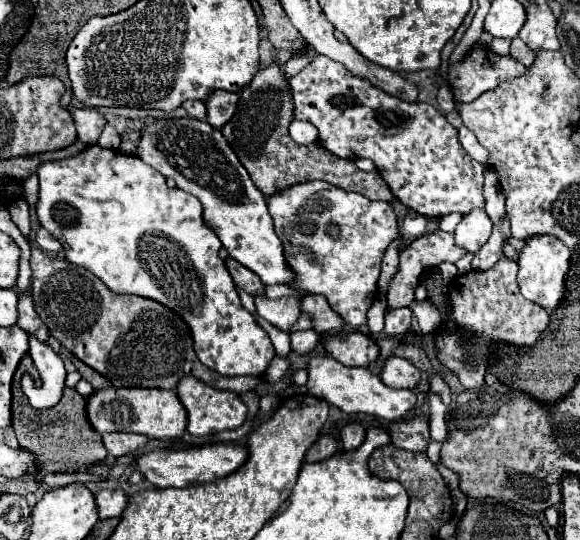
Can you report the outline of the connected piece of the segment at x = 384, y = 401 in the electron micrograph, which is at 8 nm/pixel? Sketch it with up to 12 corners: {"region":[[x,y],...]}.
{"region":[[331,356],[309,362],[309,394],[343,412],[405,418],[413,390]]}

